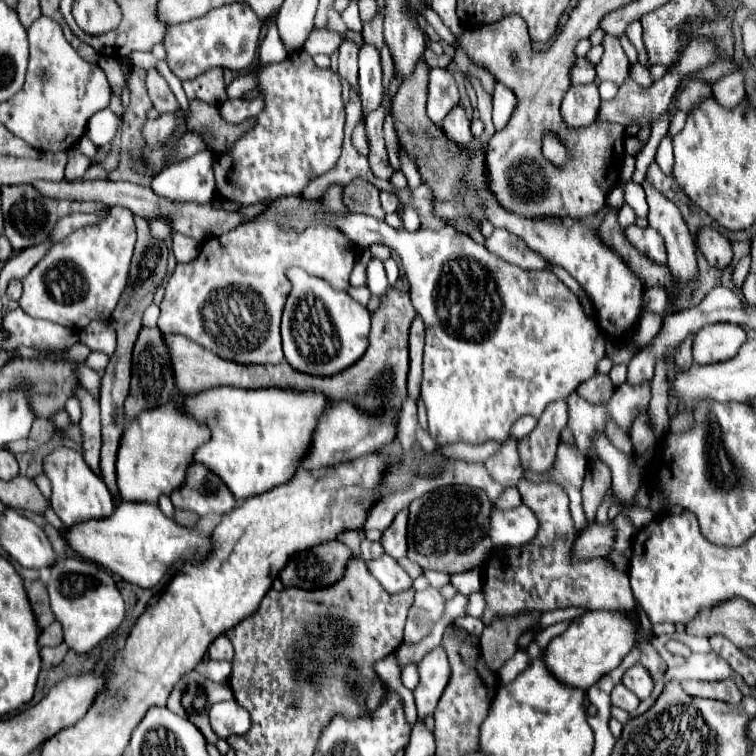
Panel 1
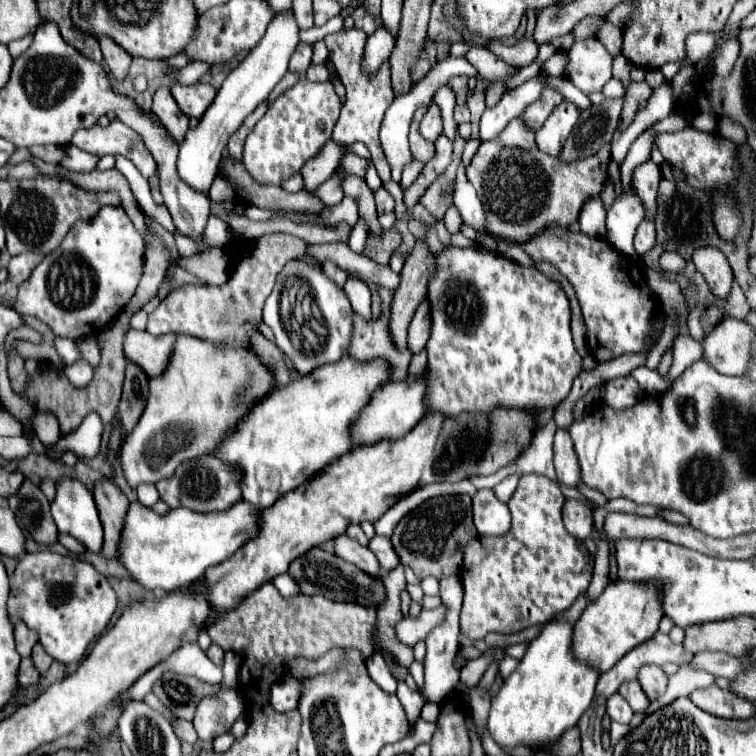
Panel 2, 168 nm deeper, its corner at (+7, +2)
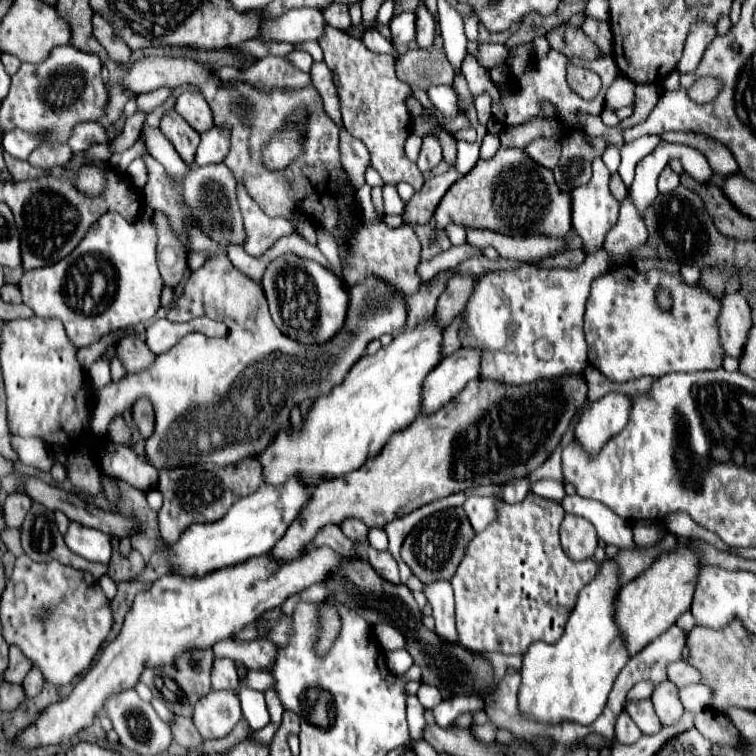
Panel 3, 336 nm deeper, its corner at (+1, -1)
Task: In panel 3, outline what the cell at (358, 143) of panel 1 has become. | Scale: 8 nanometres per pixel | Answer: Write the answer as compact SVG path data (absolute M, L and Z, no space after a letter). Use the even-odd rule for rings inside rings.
M329 24L323 26L319 46L339 88L345 130L367 146L371 154L371 166L381 174L385 184L395 186L399 182L409 182L415 190L419 190L423 186L423 174L403 150L403 142L411 128L411 116L405 108L405 98L411 94L411 90L397 78L395 58L391 54L371 52L359 38Z

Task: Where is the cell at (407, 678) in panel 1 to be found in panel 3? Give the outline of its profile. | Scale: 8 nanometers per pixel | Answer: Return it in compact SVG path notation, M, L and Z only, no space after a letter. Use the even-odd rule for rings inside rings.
M421 684L419 690L417 690L417 698L419 702L425 706L425 708L435 708L439 702L441 702L441 694L435 686L429 686L429 684Z

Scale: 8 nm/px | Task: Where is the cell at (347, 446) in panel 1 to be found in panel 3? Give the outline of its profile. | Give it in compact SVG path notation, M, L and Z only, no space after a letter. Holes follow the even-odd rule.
M461 348L445 356L423 380L423 400L419 416L435 414L447 400L453 400L465 384L477 378L479 372L479 352L471 348Z

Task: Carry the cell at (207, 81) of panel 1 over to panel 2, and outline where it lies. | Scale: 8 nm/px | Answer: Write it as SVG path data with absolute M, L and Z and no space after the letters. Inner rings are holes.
M175 83L171 87L171 95L177 101L179 109L187 115L187 117L203 117L205 109L213 103L215 97L215 89L207 83L197 83L197 85L179 85Z

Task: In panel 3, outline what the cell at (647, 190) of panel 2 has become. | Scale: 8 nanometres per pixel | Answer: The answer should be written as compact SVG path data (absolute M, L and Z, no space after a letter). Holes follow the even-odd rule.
M667 166L659 176L659 192L671 192L679 186L679 176Z

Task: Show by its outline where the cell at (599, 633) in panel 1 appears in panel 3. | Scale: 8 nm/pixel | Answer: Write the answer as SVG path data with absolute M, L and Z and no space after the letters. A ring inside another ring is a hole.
M679 546L675 552L661 554L643 574L623 586L615 598L615 622L623 636L623 644L629 656L635 656L643 646L671 628L677 618L689 610L699 572L697 554L687 546Z

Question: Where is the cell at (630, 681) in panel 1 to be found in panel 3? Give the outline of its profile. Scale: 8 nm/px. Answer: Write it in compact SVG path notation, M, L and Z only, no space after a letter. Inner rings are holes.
M631 700L625 710L629 712L629 716L633 718L633 722L641 728L643 734L653 734L661 730L661 722L655 716L653 704L651 700Z

